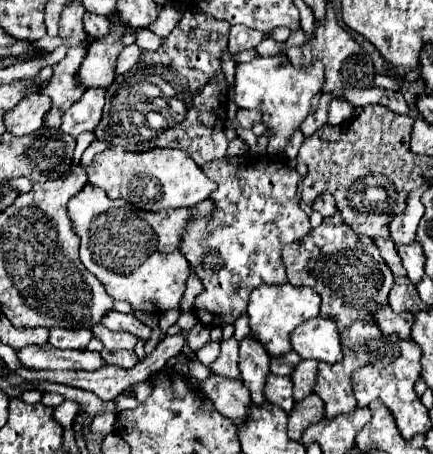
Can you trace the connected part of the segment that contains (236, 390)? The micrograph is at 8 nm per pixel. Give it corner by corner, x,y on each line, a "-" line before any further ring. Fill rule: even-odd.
210,372
210,376
202,382
202,390
214,402
220,414
236,424
244,422
250,404
250,392
242,382

